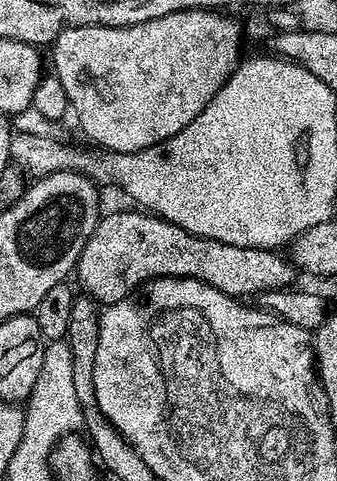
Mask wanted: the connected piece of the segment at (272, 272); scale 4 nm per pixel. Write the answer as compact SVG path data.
M138 209L104 213L99 219L89 244L81 252L74 273L79 274L82 293L104 307L125 300L145 282L154 278L192 278L201 280L231 298L246 299L246 294L258 296L267 290L286 290L297 277L297 271L282 253L257 248L237 248L185 232L172 222Z

